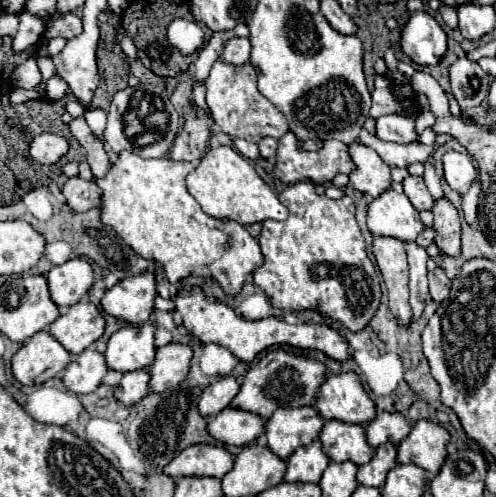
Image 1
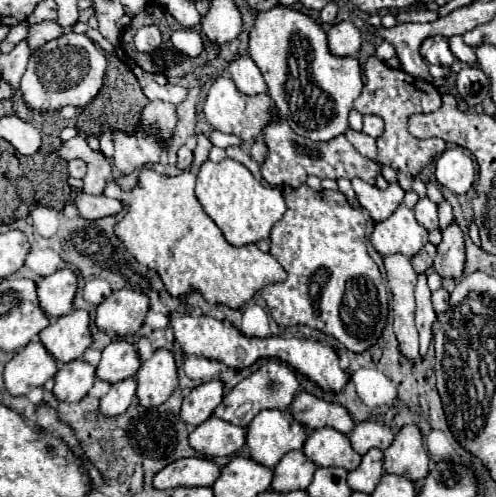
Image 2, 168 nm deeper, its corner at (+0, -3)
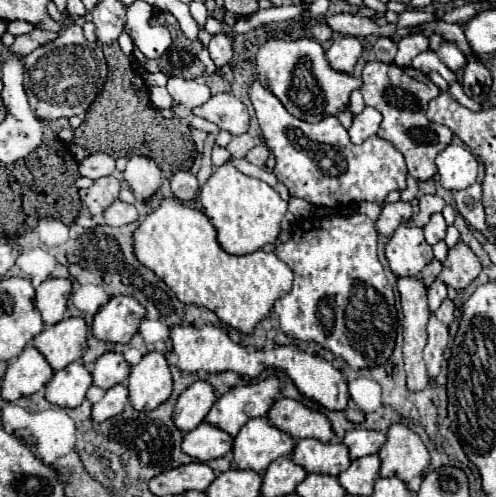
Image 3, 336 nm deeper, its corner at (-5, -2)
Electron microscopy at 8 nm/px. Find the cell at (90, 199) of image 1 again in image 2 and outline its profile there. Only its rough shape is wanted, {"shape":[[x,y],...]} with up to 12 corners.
{"shape":[[81,192],[75,198],[81,216],[99,220],[119,214],[121,200],[89,196]]}

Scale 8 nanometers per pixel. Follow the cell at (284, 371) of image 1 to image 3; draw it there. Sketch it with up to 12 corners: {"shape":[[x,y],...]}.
{"shape":[[278,375],[234,387],[204,421],[234,437],[266,415],[280,391]]}

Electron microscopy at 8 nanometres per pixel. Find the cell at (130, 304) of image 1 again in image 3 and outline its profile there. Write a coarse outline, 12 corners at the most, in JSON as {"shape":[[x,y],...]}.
{"shape":[[128,295],[112,297],[96,315],[92,333],[128,343],[146,309]]}

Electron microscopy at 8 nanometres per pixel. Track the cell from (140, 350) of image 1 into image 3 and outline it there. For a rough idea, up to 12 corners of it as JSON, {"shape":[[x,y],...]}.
{"shape":[[104,353],[92,371],[94,385],[124,383],[130,363],[122,353]]}

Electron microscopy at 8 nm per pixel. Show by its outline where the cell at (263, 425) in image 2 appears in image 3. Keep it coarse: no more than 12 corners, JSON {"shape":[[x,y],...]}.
{"shape":[[268,417],[250,419],[234,437],[234,465],[258,473],[294,439]]}

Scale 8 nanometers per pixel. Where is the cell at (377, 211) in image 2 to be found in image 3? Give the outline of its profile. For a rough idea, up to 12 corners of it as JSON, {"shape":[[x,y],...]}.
{"shape":[[406,201],[384,203],[376,221],[378,233],[390,237],[412,217]]}

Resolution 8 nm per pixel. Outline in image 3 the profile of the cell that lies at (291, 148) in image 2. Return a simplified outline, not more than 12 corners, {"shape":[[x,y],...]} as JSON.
{"shape":[[258,77],[248,97],[274,175],[316,207],[384,203],[404,157],[354,145],[336,117],[284,109]]}

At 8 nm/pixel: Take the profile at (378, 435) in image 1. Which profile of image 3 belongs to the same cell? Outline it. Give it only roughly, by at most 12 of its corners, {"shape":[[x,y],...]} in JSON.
{"shape":[[348,431],[342,443],[352,459],[378,453],[386,443],[382,431]]}

